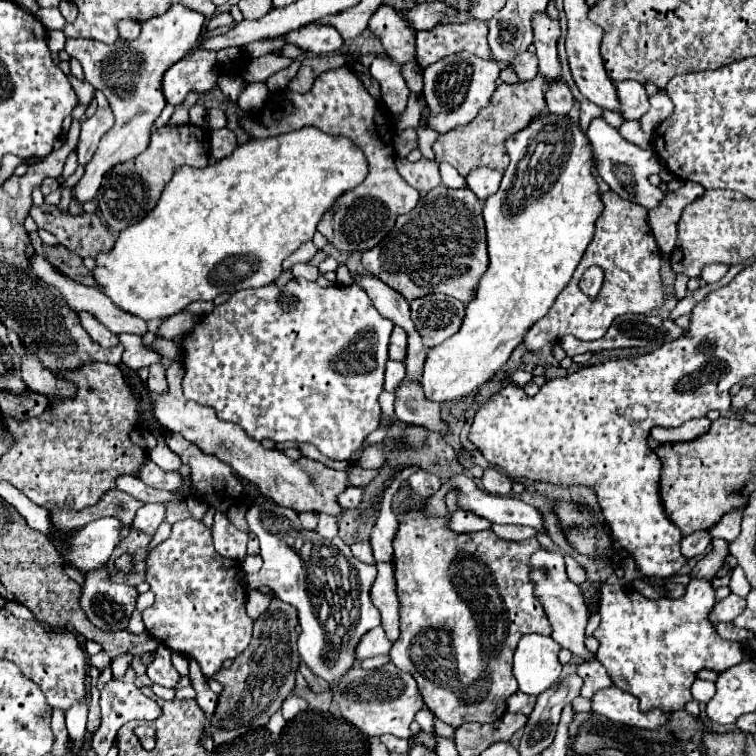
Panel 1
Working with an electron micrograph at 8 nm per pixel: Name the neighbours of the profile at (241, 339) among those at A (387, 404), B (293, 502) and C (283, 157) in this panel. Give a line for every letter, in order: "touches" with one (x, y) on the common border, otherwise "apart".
A: touches (379, 403)
B: touches (213, 408)
C: touches (252, 287)

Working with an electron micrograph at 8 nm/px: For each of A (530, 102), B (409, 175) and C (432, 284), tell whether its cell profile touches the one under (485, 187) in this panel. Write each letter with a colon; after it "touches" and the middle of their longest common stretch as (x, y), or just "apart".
A: touches (485, 166)
B: apart
C: touches (475, 194)

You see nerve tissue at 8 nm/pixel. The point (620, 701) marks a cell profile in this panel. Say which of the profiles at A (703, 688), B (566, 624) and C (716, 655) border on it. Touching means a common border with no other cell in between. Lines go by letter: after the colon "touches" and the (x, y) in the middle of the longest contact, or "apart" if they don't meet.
A: apart
B: apart
C: touches (638, 701)

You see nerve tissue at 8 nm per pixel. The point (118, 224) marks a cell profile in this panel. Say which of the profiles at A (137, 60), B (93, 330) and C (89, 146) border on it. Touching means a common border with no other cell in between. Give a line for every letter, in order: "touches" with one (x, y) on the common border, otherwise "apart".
A: touches (123, 161)
B: apart
C: apart

